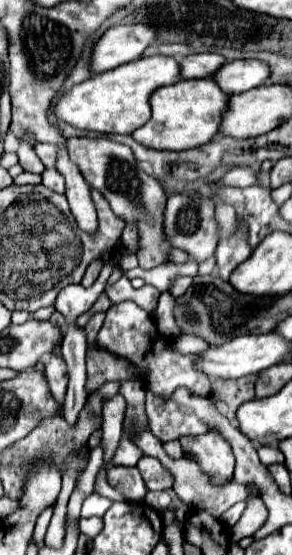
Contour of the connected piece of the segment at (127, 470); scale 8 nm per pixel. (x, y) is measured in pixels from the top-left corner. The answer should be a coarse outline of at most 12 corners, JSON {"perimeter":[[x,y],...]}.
{"perimeter":[[109,466],[107,482],[125,498],[147,488],[135,466]]}

